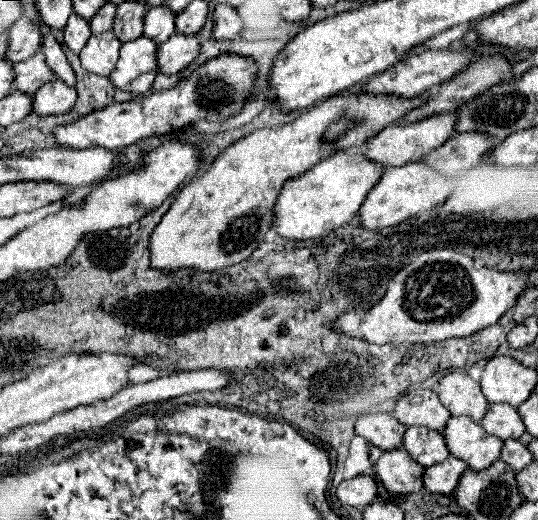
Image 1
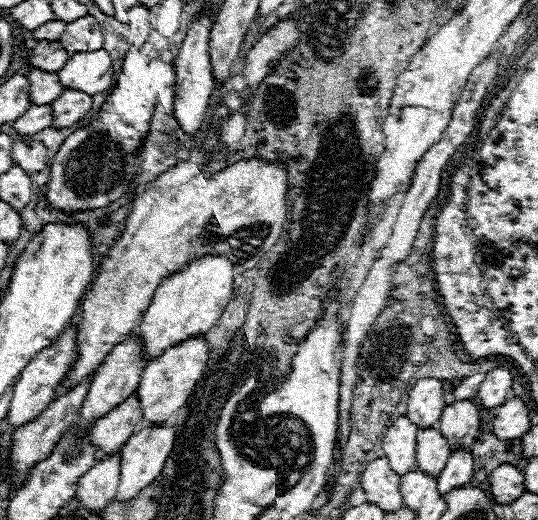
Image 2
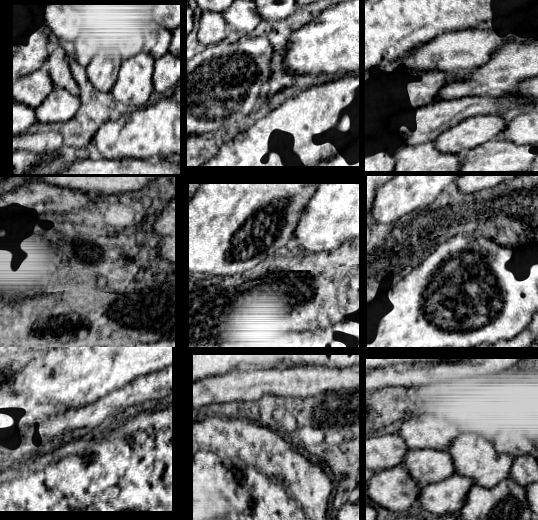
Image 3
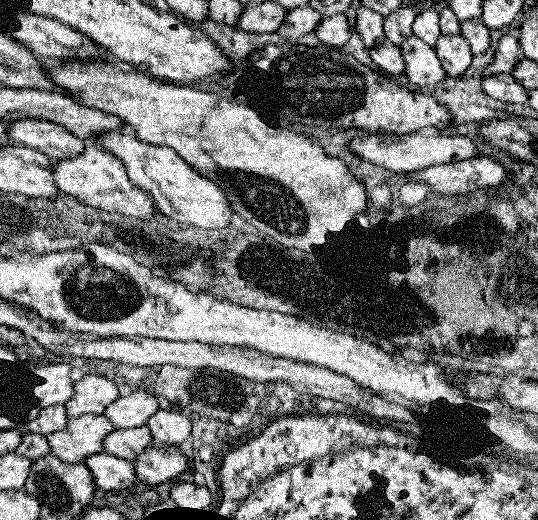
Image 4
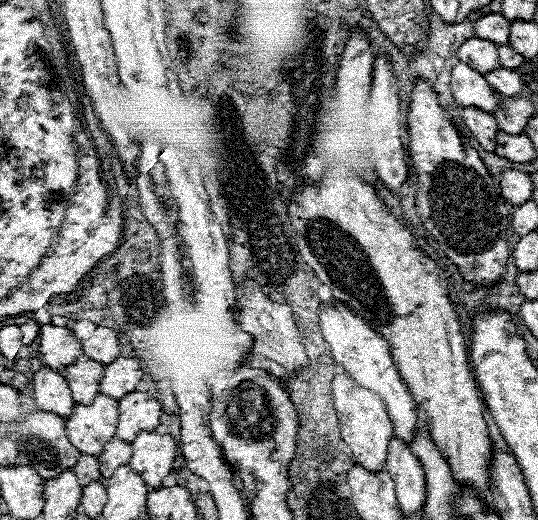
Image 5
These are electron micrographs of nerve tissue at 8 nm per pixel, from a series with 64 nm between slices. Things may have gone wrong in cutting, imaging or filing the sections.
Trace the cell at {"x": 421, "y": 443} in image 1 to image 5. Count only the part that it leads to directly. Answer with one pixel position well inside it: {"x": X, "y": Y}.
{"x": 81, "y": 379}

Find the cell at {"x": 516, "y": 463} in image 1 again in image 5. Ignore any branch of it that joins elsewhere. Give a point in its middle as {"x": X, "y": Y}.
{"x": 87, "y": 469}

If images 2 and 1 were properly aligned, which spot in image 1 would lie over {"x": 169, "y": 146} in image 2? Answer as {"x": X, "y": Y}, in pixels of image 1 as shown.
{"x": 185, "y": 157}

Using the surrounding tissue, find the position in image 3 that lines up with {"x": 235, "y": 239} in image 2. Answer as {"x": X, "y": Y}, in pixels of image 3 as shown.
{"x": 241, "y": 237}

